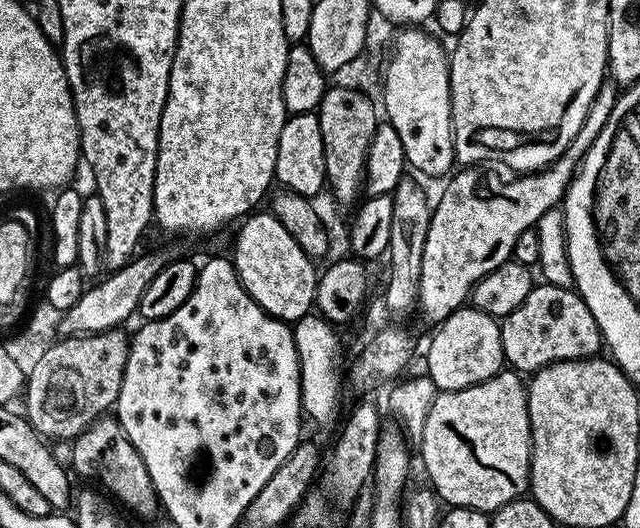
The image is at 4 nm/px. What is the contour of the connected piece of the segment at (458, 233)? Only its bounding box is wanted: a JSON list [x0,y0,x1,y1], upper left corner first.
[418,81,619,325]

